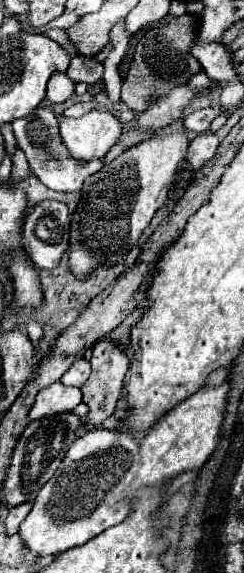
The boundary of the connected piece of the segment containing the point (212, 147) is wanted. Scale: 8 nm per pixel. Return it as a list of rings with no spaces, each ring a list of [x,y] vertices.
[[[206,131],[202,135],[198,135],[190,147],[188,147],[188,153],[186,153],[186,161],[192,165],[192,171],[198,173],[210,159],[212,155],[216,153],[216,147],[218,147],[218,137],[216,133],[212,131]]]

